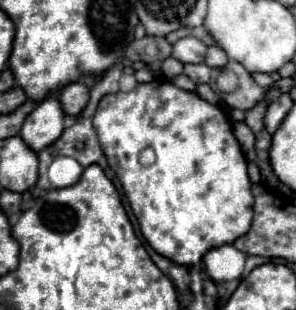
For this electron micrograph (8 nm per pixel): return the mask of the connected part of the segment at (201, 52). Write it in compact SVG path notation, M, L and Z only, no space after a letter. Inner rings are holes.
M183 37L173 45L173 57L181 63L203 63L207 53L207 45L199 37Z

